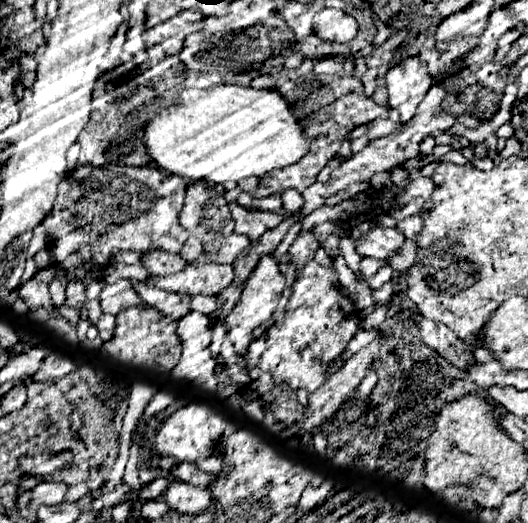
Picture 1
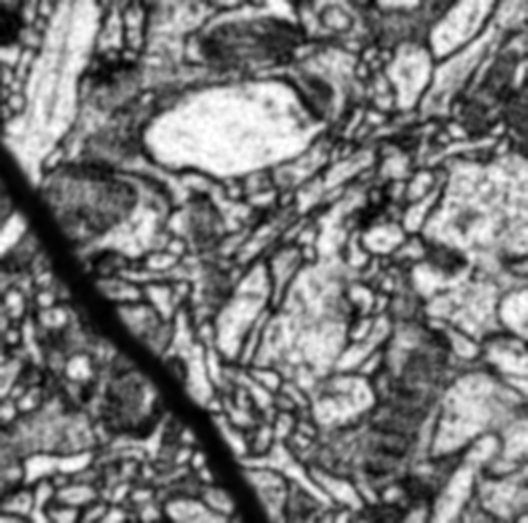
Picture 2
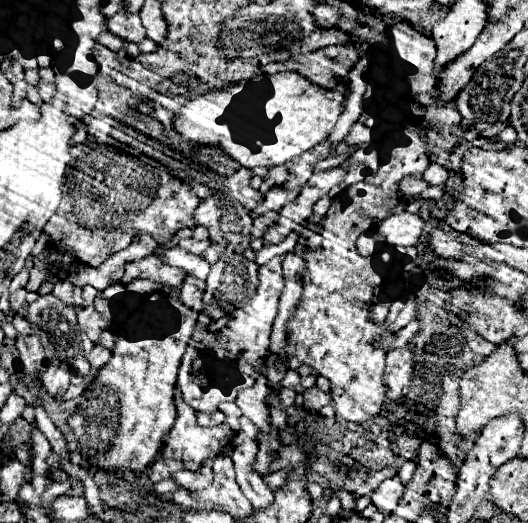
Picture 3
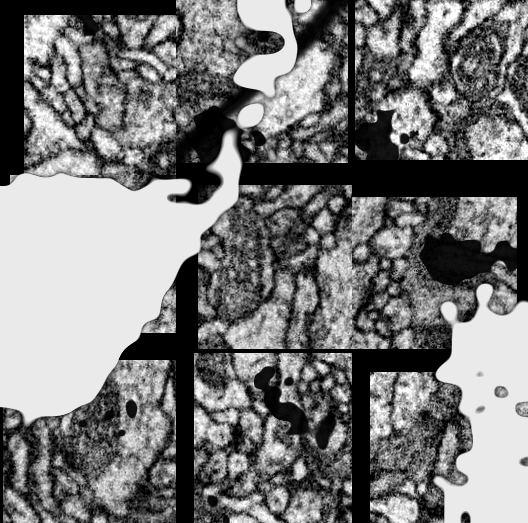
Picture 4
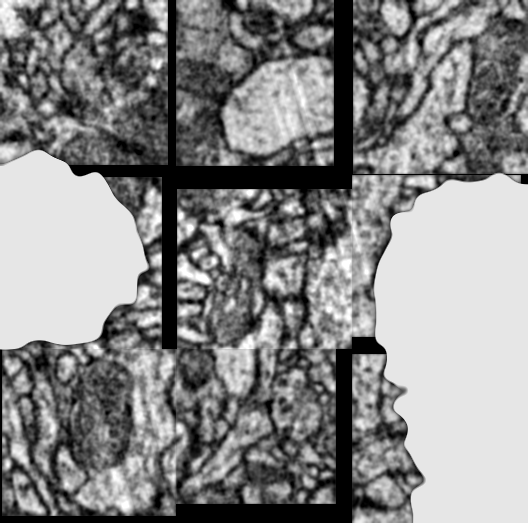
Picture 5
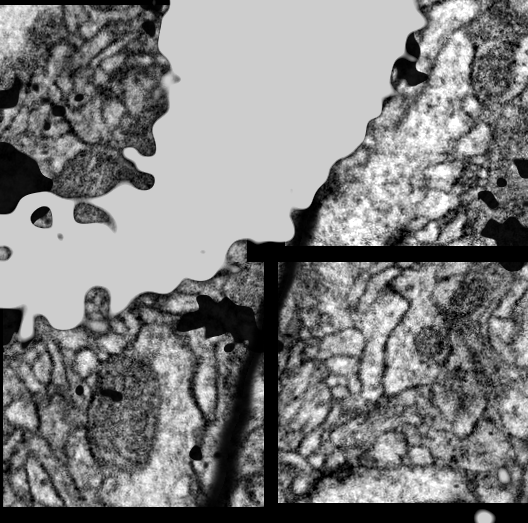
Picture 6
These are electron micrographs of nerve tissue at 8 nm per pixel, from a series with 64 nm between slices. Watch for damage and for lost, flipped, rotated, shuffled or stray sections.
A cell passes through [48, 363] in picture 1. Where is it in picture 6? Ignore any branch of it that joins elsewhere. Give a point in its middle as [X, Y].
[88, 361]

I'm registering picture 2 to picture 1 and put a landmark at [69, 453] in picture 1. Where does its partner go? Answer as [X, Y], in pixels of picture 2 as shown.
[81, 456]

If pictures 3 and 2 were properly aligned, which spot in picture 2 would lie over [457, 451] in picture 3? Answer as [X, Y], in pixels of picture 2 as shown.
[443, 461]

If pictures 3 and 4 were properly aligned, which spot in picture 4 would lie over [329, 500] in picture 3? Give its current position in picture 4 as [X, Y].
[342, 499]

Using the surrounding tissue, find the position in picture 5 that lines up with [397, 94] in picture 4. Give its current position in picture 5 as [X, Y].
[409, 122]

